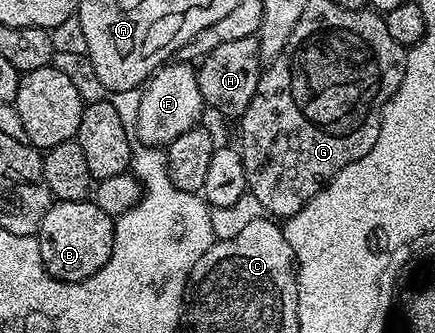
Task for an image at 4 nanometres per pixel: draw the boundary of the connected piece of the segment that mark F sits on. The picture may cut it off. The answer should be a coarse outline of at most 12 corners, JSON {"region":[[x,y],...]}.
{"region":[[166,63],[141,89],[135,137],[167,147],[206,108],[197,69]]}

